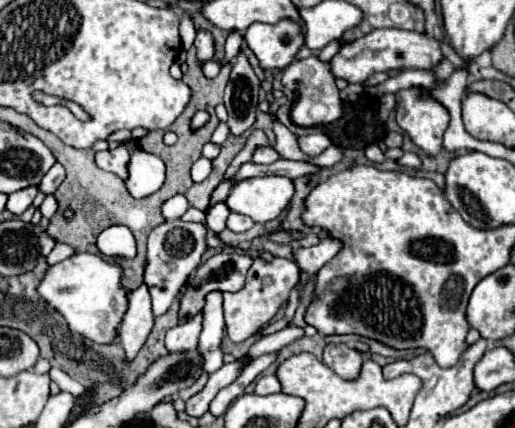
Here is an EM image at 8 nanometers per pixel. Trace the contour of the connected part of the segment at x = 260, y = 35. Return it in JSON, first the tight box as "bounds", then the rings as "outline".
{"bounds":[245,21,305,69],"outline":[[[279,21],[275,25],[251,25],[245,31],[245,41],[263,69],[283,69],[303,47],[305,37],[293,21]]]}

